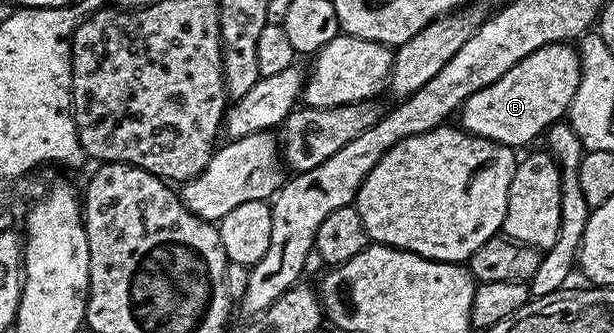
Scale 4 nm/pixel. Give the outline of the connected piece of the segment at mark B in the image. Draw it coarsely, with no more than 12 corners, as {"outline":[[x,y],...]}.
{"outline":[[546,44],[458,111],[521,148],[567,115],[580,55]]}

